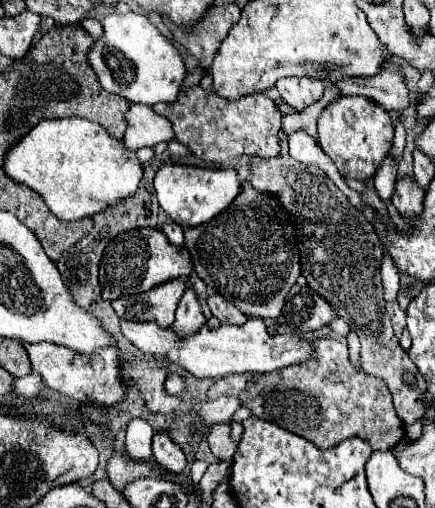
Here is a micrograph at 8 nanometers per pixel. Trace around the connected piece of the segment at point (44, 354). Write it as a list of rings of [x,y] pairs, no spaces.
[[[25,342],[23,346],[29,354],[33,370],[43,376],[47,388],[51,388],[51,390],[55,390],[75,402],[95,400],[105,406],[115,406],[121,400],[125,400],[127,390],[119,382],[119,360],[121,358],[119,358],[117,348],[99,350],[89,358],[87,354],[79,354],[75,350],[67,350],[65,346],[47,344],[47,342],[39,342],[39,344]]]

